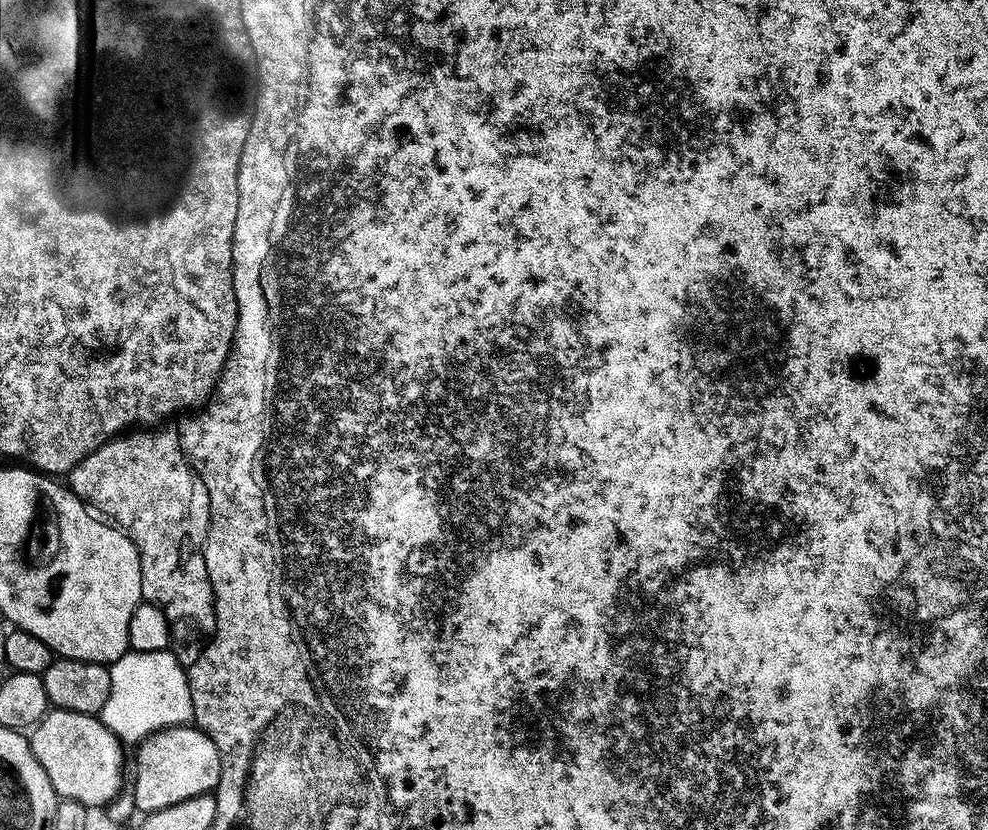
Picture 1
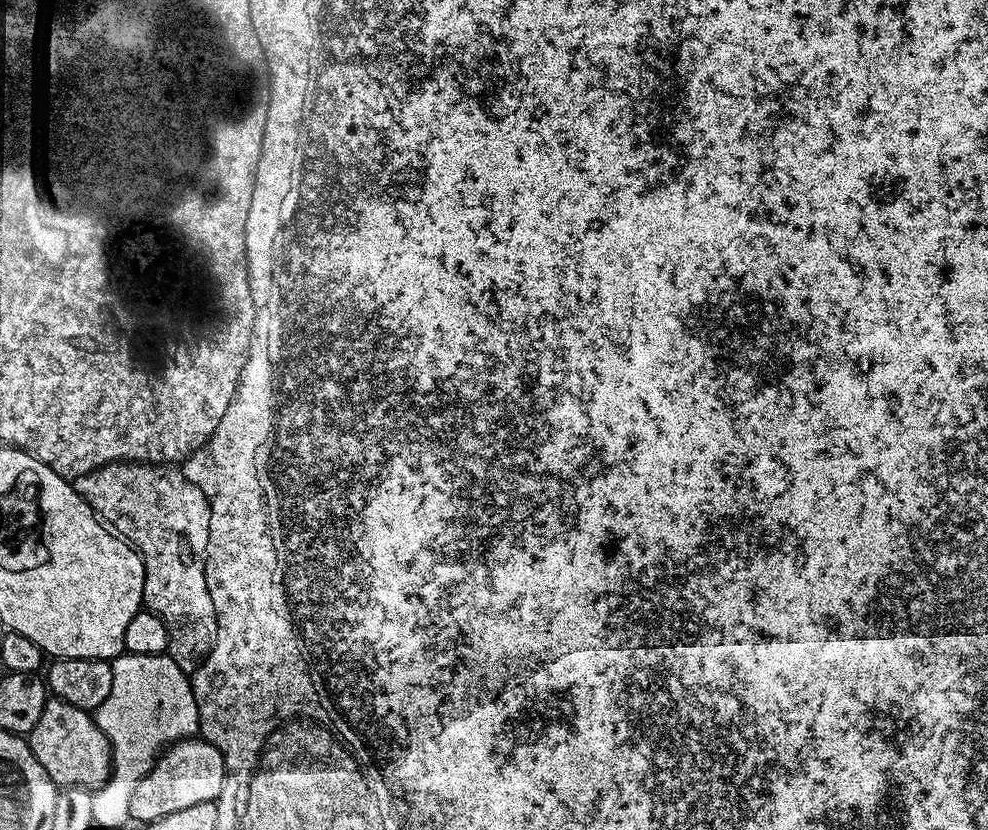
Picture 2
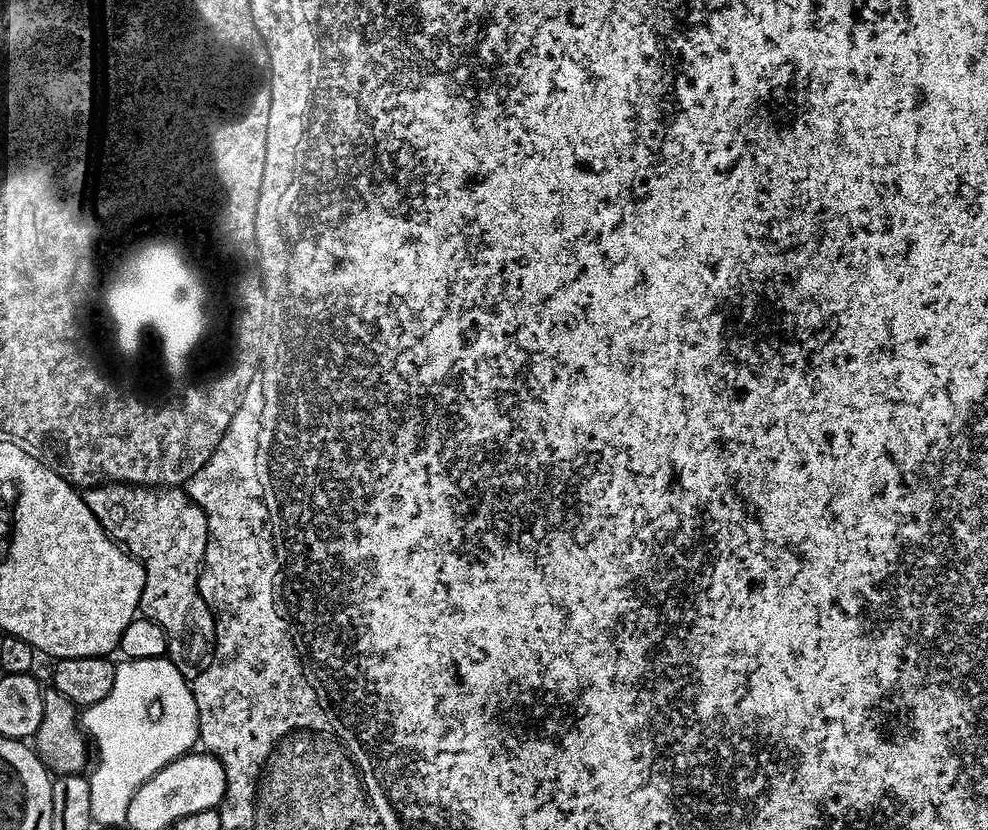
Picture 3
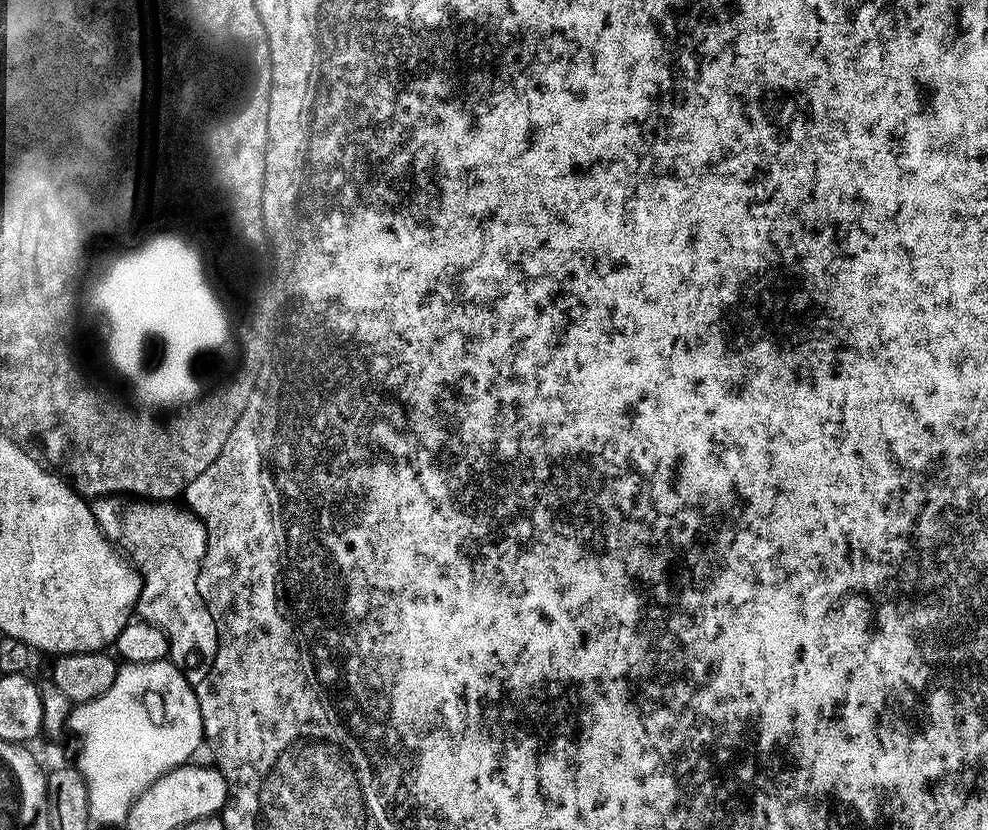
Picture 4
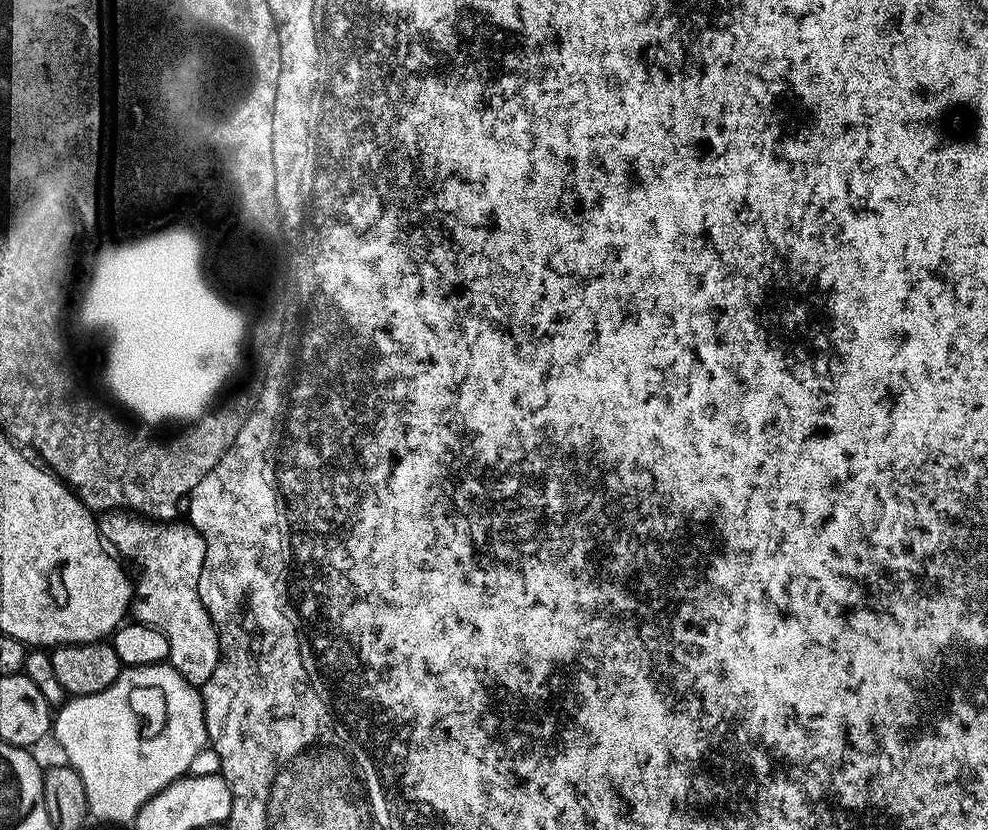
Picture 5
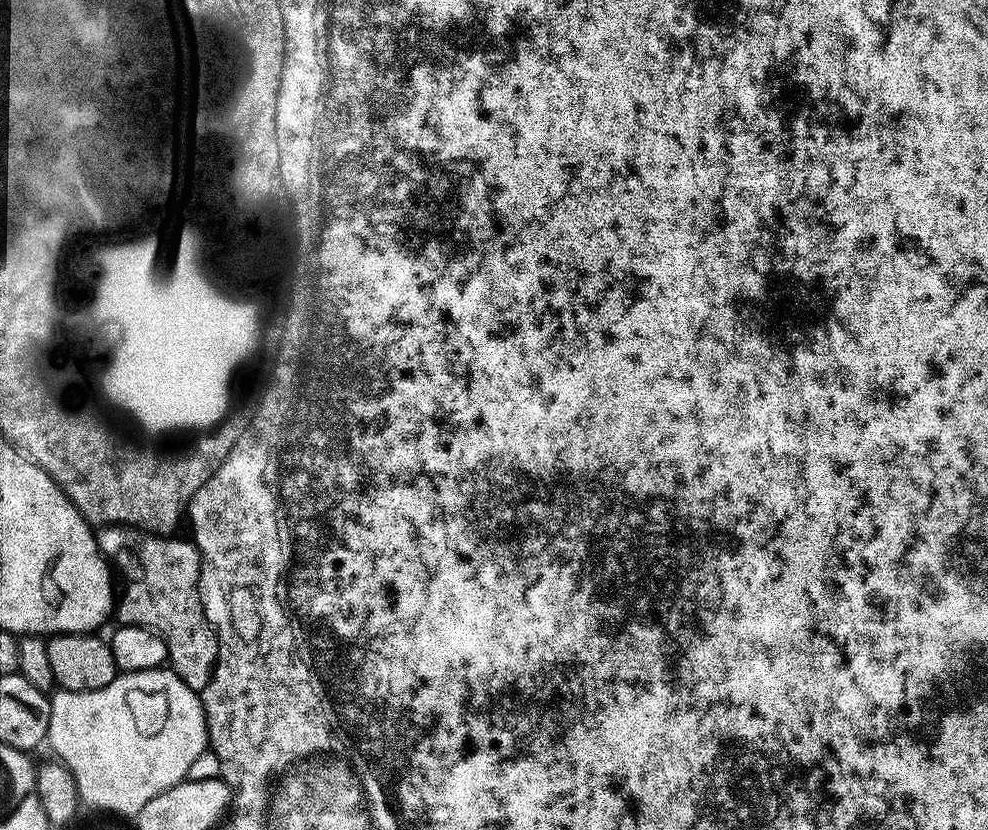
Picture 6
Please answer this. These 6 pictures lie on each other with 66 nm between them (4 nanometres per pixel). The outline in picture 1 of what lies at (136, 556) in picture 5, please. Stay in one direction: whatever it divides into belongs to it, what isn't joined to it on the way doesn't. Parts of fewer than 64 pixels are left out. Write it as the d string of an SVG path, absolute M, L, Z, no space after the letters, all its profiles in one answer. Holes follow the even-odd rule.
M166 432L157 436L132 435L136 434L117 435L116 439L91 452L77 468L67 473L66 484L89 509L107 518L134 542L140 555L142 597L166 614L170 650L180 664L187 666L198 662L202 650L216 632L216 599L204 561L204 543L210 522L208 488L202 486L199 473L192 469L175 435Z

